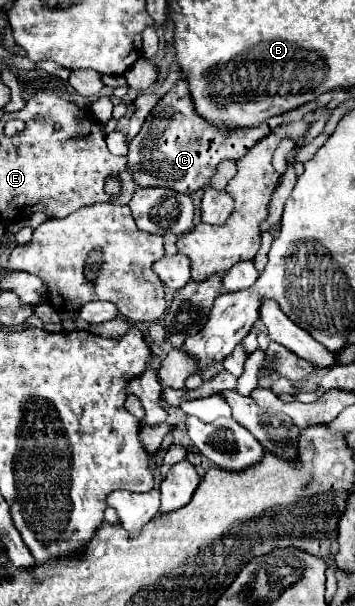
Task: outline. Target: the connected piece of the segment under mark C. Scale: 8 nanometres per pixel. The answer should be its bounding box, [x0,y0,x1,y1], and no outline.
[129,80,317,194]

